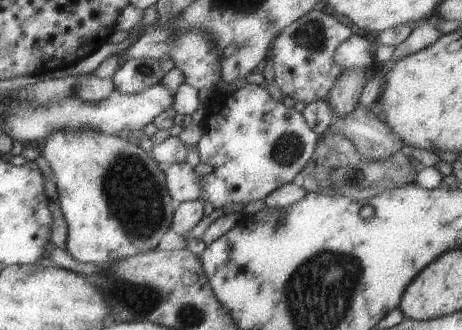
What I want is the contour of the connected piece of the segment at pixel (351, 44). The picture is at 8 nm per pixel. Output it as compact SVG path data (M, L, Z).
M351 35L335 49L335 64L341 68L364 68L373 72L376 68L376 45L367 38Z

